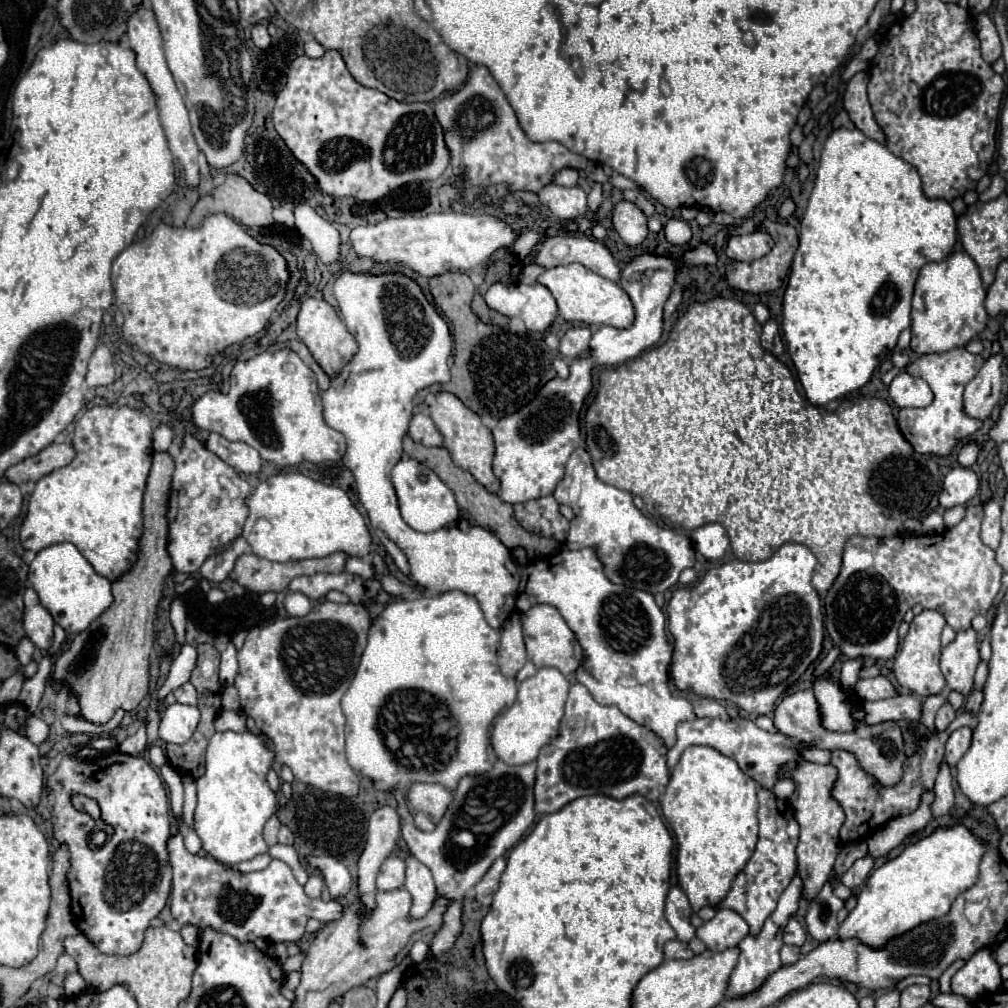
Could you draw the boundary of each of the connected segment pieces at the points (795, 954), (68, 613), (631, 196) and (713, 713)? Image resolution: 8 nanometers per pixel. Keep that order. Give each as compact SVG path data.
M782 946L780 958L784 964L794 964L800 958L800 948L798 946Z
M70 542L40 550L30 564L28 580L36 590L42 606L46 606L54 622L58 622L66 630L66 634L80 634L114 602L110 582L102 578Z
M624 190L624 198L630 200L630 202L634 202L646 216L652 216L656 212L654 204L646 198L646 194L642 190Z
M698 698L694 702L694 714L698 718L702 716L708 716L708 718L722 718L722 720L728 720L728 714L724 710L724 706L712 698Z

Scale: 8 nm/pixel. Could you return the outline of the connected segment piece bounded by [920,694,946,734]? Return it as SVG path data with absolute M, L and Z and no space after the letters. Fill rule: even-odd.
M936 694L936 696L928 696L922 700L922 724L928 728L928 732L936 734L936 726L934 726L934 716L938 712L938 708L946 702L944 694Z

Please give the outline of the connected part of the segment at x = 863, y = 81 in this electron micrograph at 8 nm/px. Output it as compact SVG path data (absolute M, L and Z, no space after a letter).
M868 72L854 74L846 86L842 104L844 104L844 110L848 112L850 120L856 124L858 130L862 130L868 138L874 138L874 140L884 144L884 134L878 128L878 124L872 116L872 108L868 104L866 84L868 84Z

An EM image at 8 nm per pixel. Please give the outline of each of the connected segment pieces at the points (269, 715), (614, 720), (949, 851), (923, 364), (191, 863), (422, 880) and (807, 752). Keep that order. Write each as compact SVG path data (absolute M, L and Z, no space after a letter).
M320 602L302 618L280 618L264 628L252 628L246 636L244 648L238 650L238 674L234 686L240 694L242 712L250 716L256 726L272 740L274 760L288 766L298 780L316 786L324 792L356 796L360 778L354 774L344 754L344 714L340 700L348 690L360 656L366 648L370 616L364 606Z
M572 682L570 694L566 700L566 714L560 722L560 734L556 740L546 744L538 756L538 770L536 770L536 814L552 814L562 810L562 806L570 804L574 798L590 796L590 794L604 794L610 798L628 798L630 794L642 794L648 800L658 800L668 786L670 770L666 764L666 746L658 734L652 730L636 724L626 714L622 714L616 706L600 706L586 686Z
M954 826L950 830L938 828L934 834L920 838L914 844L908 844L900 856L884 862L868 876L858 894L856 908L840 924L840 938L858 938L860 942L866 942L866 946L882 946L882 942L886 942L886 938L894 938L894 934L904 934L906 930L914 930L914 926L920 926L930 918L940 918L942 914L948 914L954 898L976 882L978 864L984 852L986 846L980 844L964 826Z
M958 348L958 350L948 350L942 354L920 356L906 368L908 374L924 378L934 392L934 402L930 406L920 408L920 410L904 408L898 414L898 426L902 426L900 430L902 430L904 438L914 446L916 452L946 456L952 452L952 448L956 446L958 440L972 436L982 426L980 420L968 418L962 412L964 386L978 374L982 364L984 364L984 360L980 354L970 354L966 348Z
M180 834L168 840L168 852L174 870L170 910L182 928L188 924L196 928L212 928L220 934L230 934L238 942L254 942L256 938L264 938L274 944L290 944L304 936L306 922L310 918L328 916L328 902L306 896L290 866L280 860L272 860L270 866L260 872L240 872L210 856L190 854L184 848Z
M406 854L406 882L404 888L412 894L412 910L410 918L422 918L430 908L436 898L436 886L432 880L432 874L422 862L418 862L412 854Z
M798 744L798 752L800 756L804 756L808 762L816 762L816 764L828 764L830 762L830 756L832 752L830 750L822 750L822 748L808 748L808 746L802 746Z

